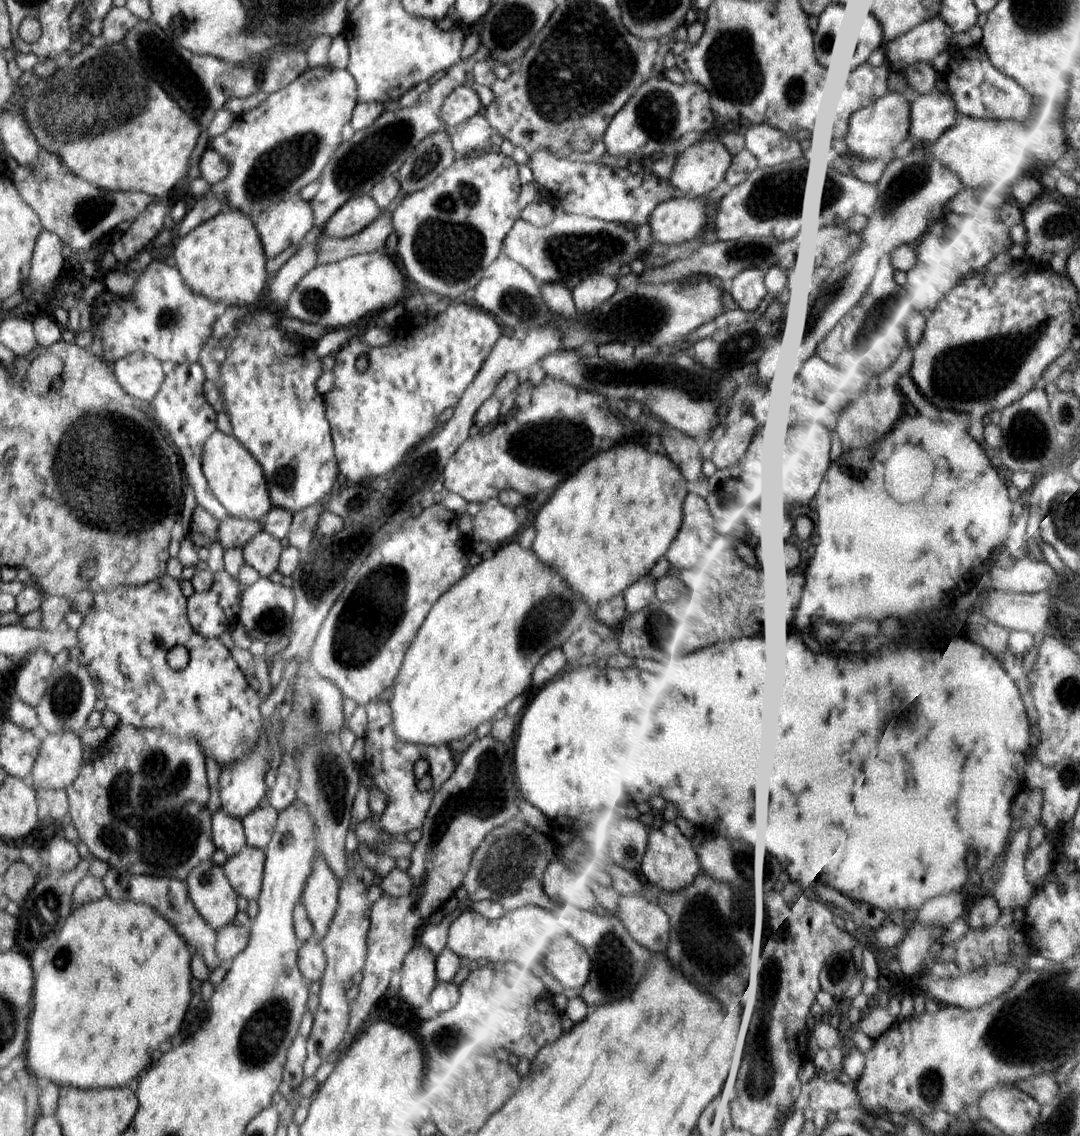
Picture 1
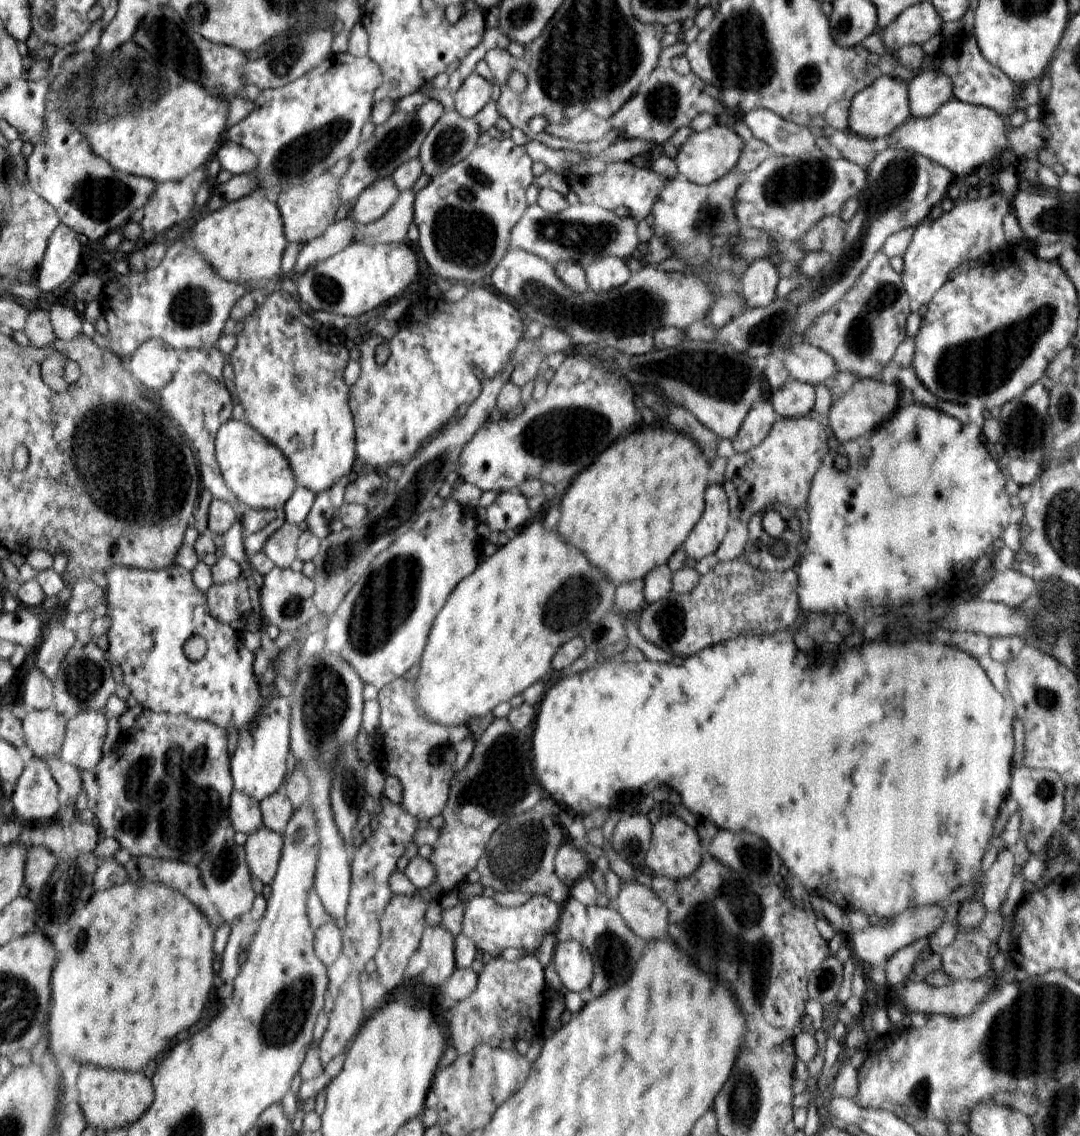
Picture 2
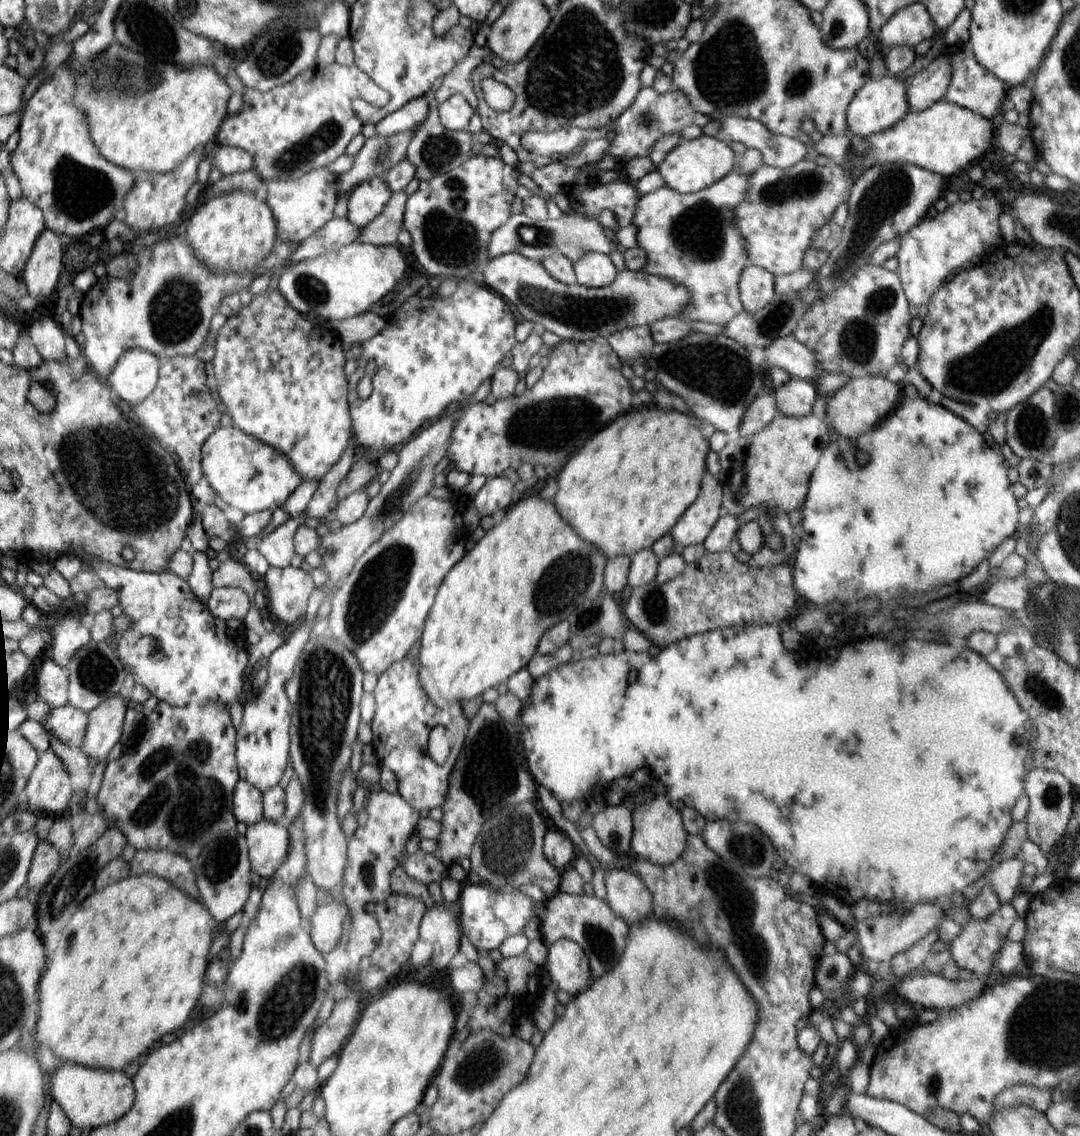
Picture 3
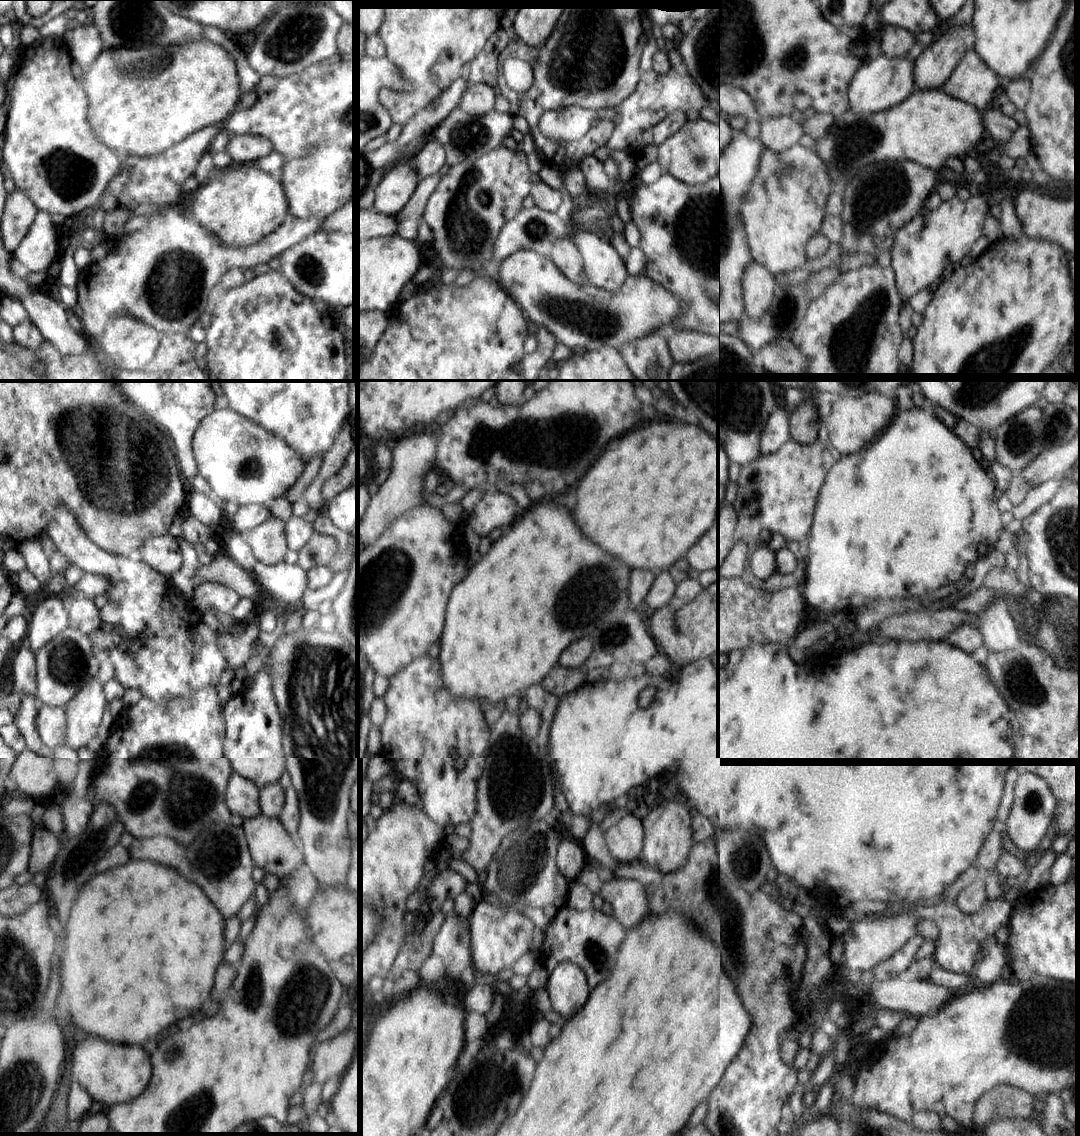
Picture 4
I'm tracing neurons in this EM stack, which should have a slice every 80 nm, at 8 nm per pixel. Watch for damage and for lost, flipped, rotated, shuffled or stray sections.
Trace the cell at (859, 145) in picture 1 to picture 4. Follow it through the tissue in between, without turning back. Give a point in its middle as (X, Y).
(883, 85)

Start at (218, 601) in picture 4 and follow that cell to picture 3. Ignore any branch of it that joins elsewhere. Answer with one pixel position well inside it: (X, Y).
(226, 603)

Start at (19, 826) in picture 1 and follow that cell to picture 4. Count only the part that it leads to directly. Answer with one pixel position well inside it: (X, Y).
(35, 777)

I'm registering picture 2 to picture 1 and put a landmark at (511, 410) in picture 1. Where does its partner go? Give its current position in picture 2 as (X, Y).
(534, 400)

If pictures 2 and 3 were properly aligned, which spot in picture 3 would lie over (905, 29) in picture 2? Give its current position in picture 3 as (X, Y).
(898, 34)

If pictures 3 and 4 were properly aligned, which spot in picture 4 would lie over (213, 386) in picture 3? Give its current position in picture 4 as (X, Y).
(213, 364)

